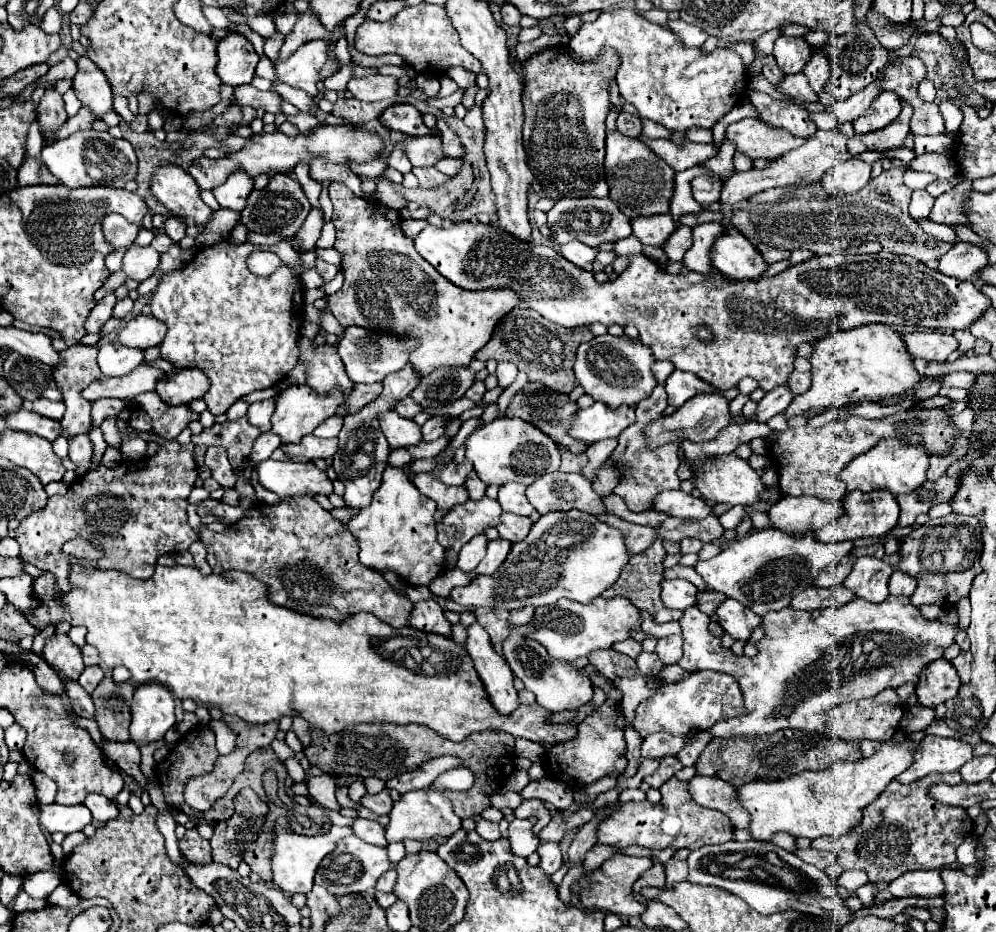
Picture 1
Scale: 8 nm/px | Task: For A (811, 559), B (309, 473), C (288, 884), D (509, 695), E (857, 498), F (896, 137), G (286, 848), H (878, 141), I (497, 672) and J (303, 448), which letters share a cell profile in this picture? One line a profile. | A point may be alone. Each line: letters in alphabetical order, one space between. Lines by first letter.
A
B
C G
D I
E
F H
J

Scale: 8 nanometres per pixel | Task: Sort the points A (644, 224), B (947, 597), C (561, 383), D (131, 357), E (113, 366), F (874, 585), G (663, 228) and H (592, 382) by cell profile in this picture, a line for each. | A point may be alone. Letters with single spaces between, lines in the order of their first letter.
A G
B
C
D E
F
H

